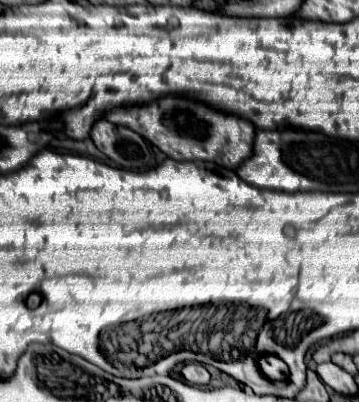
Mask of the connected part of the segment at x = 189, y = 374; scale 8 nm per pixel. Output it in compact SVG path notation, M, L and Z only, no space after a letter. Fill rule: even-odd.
M199 362L185 363L183 369L181 369L181 375L191 385L207 385L209 383L209 373Z

